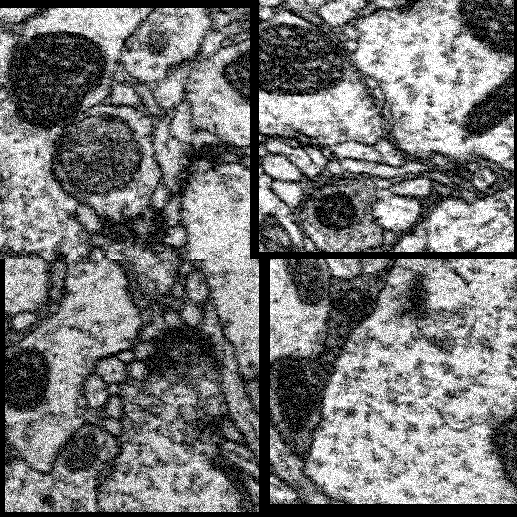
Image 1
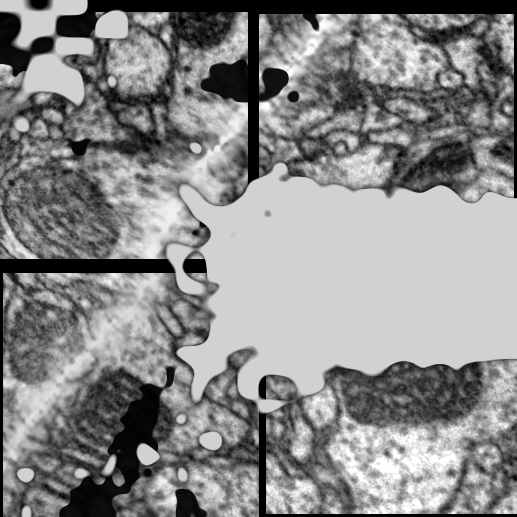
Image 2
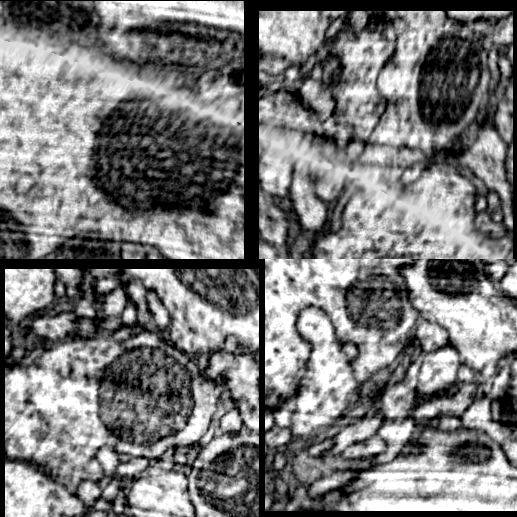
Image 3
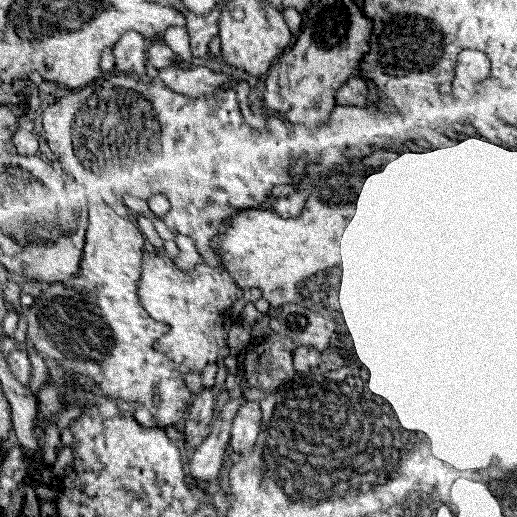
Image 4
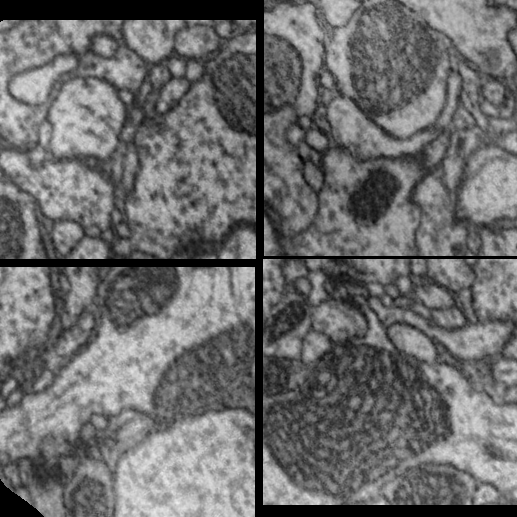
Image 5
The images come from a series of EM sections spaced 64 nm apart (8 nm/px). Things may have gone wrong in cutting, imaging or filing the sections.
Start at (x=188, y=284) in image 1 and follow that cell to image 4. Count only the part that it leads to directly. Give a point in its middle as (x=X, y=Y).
(x=290, y=207)

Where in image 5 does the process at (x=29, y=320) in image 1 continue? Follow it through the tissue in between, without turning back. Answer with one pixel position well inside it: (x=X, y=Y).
(x=44, y=132)

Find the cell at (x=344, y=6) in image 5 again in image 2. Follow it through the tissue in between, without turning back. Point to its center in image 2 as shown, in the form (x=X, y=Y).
(x=25, y=277)

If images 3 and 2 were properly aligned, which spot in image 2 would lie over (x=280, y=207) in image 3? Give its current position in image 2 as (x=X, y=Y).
(x=325, y=443)

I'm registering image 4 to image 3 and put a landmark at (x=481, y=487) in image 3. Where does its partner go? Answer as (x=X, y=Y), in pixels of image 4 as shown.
(x=331, y=227)

